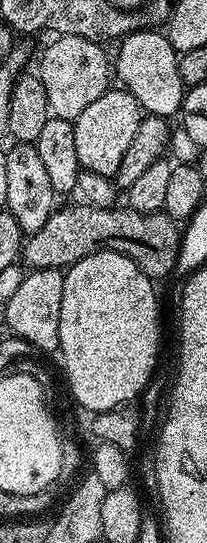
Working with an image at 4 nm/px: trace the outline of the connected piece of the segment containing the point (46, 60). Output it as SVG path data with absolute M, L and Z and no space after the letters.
M63 34L52 40L54 42L41 54L39 69L43 88L47 88L49 113L55 118L75 120L83 108L88 108L110 90L111 58L105 55L106 47L102 43L92 42L83 36Z

